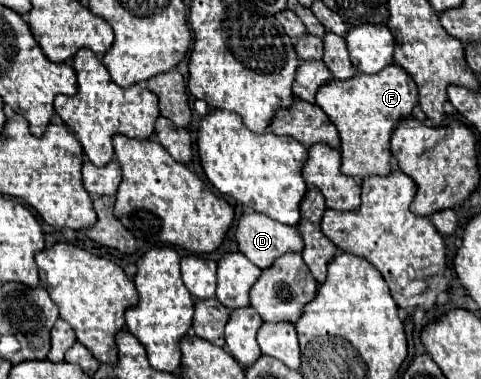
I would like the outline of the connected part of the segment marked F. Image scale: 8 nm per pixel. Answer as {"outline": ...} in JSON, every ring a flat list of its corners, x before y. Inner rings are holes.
{"outline":[[390,64,390,68,384,68,382,72,370,76,370,74,358,74,350,80,330,80,330,84,324,84,318,90,316,104,328,114,328,118,334,122,334,126,340,132,342,138,342,172,352,178,368,178,368,176,388,176,392,172,392,154,390,154,390,138,396,130,400,120,406,120,412,116,412,108,418,104,418,90,414,80,398,66]]}

